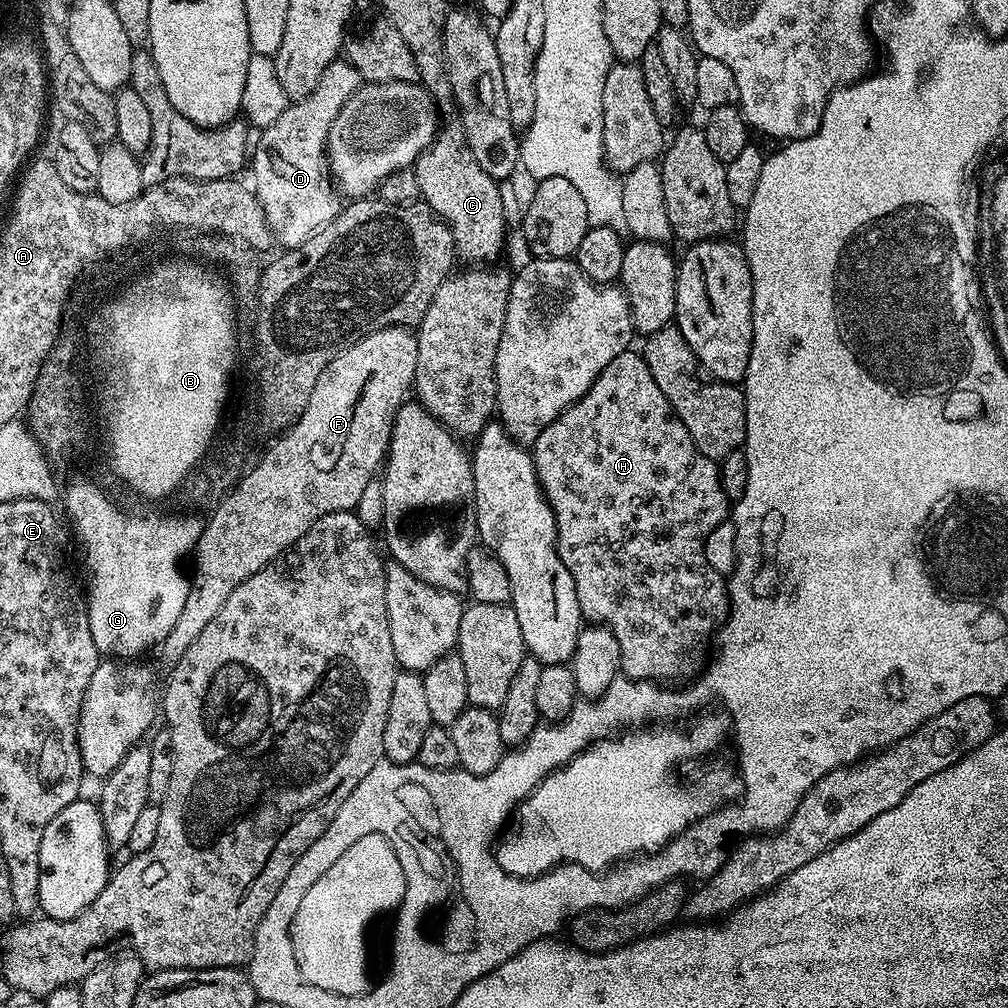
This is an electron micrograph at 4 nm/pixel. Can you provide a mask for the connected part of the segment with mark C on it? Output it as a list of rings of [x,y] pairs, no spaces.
[[[452,122],[445,128],[443,125],[432,139],[429,148],[422,150],[422,154],[416,159],[414,171],[418,178],[420,200],[429,204],[433,212],[448,223],[448,228],[452,231],[456,256],[476,266],[495,261],[492,259],[504,248],[504,200],[500,197],[501,185],[494,178],[490,178],[490,174],[486,174],[486,170],[478,166],[474,154],[470,154],[464,127],[458,122]]]

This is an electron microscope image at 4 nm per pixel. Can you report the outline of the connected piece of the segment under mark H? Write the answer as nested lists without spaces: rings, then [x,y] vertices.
[[[629,350],[618,354],[610,366],[606,366],[598,374],[598,378],[590,386],[590,390],[578,402],[574,402],[542,434],[538,434],[535,444],[530,448],[532,461],[536,467],[536,477],[540,489],[552,507],[556,523],[556,553],[562,558],[566,570],[570,570],[570,578],[574,578],[574,586],[578,594],[578,606],[581,617],[592,624],[603,624],[611,630],[618,640],[620,651],[620,672],[632,680],[648,680],[655,682],[672,682],[680,680],[692,672],[692,663],[699,658],[699,648],[717,635],[721,624],[729,619],[728,585],[725,577],[714,570],[704,557],[704,537],[714,526],[725,523],[730,516],[730,501],[720,485],[720,470],[717,461],[706,458],[694,446],[694,438],[690,438],[690,430],[682,426],[676,417],[675,410],[666,402],[666,394],[658,390],[658,382],[650,374],[650,366],[646,366],[643,355],[639,351]]]

